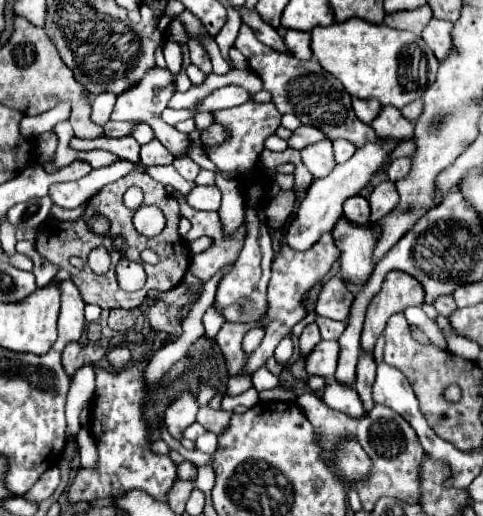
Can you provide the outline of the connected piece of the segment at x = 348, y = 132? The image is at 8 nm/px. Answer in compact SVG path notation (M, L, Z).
M248 24L240 26L234 46L246 56L250 70L260 76L264 90L268 90L272 94L272 102L276 104L280 114L286 114L286 112L298 114L298 118L304 124L312 124L312 126L320 128L330 140L346 138L346 140L354 142L356 146L364 146L368 140L374 140L376 132L372 130L372 126L364 124L356 118L356 114L352 110L350 94L316 60L302 62L302 60L296 60L294 56L288 56L288 54L268 48L254 36L254 32Z

